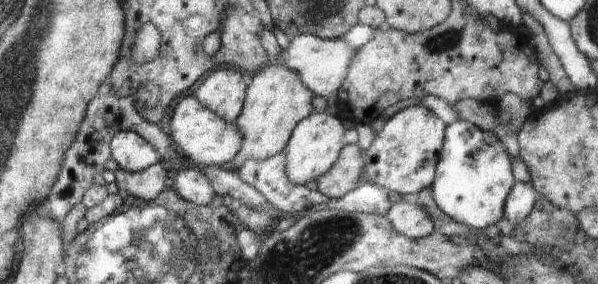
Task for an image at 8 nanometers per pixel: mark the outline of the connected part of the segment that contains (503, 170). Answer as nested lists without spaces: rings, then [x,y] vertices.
[[[465,120],[449,124],[444,151],[436,169],[436,181],[432,186],[437,207],[460,224],[474,230],[484,230],[503,218],[503,204],[513,187],[511,157],[507,156],[500,139]]]

